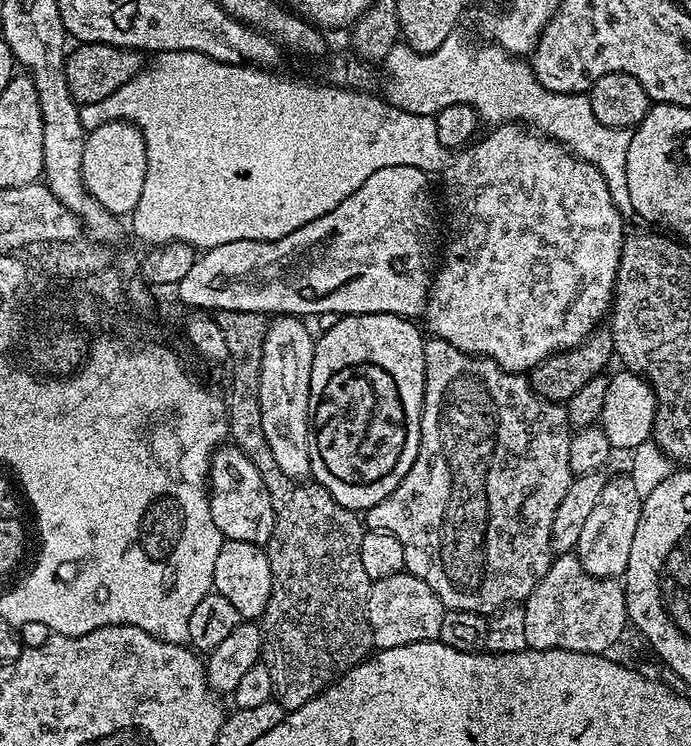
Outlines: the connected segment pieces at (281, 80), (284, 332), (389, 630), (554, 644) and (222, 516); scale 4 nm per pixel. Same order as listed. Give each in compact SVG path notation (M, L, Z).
M162 52L155 57L156 65L153 68L145 67L137 76L130 78L130 82L126 82L126 86L118 86L118 90L114 90L114 94L110 94L110 98L102 98L102 102L94 102L93 104L85 104L80 110L80 121L85 130L91 130L109 124L111 120L126 120L130 124L135 124L136 129L144 136L146 142L146 182L142 186L142 198L138 198L138 206L130 213L130 221L132 220L132 232L140 240L145 240L145 245L159 246L161 244L169 244L177 240L183 244L188 244L191 248L197 250L207 250L214 246L226 246L226 242L242 242L243 240L277 240L286 234L290 234L294 230L298 230L302 226L306 226L306 222L314 222L314 218L322 218L322 214L326 214L330 210L334 210L342 202L346 202L346 198L350 198L350 194L354 194L354 190L358 190L358 186L362 186L362 182L366 182L366 178L370 178L370 174L374 174L374 170L382 170L386 166L414 166L420 168L423 172L429 174L443 173L444 165L449 163L450 152L442 146L442 142L438 142L438 126L435 119L431 116L419 116L418 114L410 114L401 108L395 108L393 104L389 104L387 99L381 98L379 95L370 96L367 91L353 90L343 86L327 86L328 88L319 88L316 84L299 84L296 80L287 80L284 76L275 76L277 73L272 70L252 66L241 66L239 64L223 64L217 60L210 59L206 54L201 52Z
M276 316L273 324L264 332L264 341L258 351L258 379L256 383L256 399L259 400L262 432L269 442L270 454L274 454L274 462L282 474L292 477L295 481L303 481L311 477L312 463L308 453L310 443L310 413L308 399L310 398L310 370L314 362L316 340L314 332L307 328L305 321L299 316Z
M405 570L390 578L371 581L368 598L368 620L377 649L406 646L414 642L439 640L442 618L446 609L443 602L422 582L422 578L413 576Z
M560 554L523 601L526 642L538 650L607 653L629 627L626 589L619 579L592 576L575 554Z
M231 443L217 447L212 454L212 466L208 470L210 491L210 518L214 518L214 526L223 534L225 540L250 542L261 546L267 545L274 529L274 508L270 504L270 495L262 482L262 474L246 458L242 450Z

